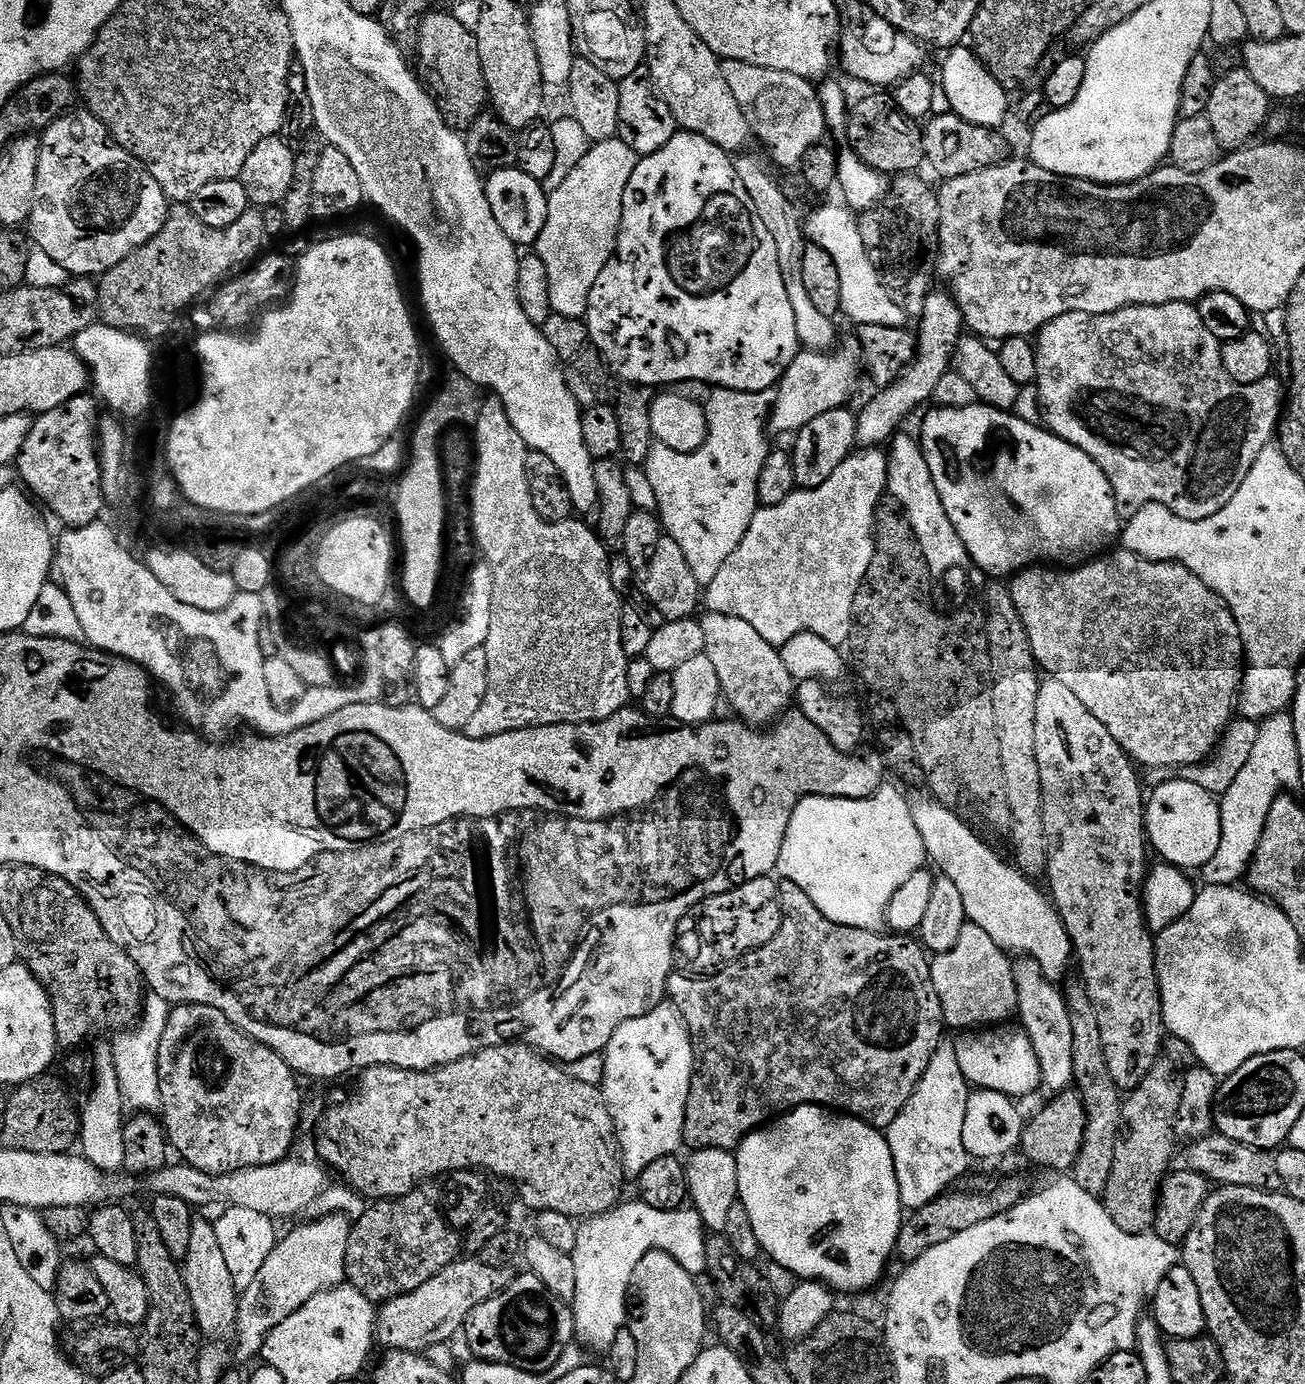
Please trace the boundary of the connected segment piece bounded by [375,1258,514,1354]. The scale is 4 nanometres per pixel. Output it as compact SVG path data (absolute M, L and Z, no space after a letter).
M479 1258L464 1259L456 1259L446 1270L434 1274L430 1282L418 1286L418 1290L389 1300L379 1309L375 1335L385 1349L424 1354L432 1346L449 1343L451 1336L463 1329L473 1310L494 1298L514 1279L508 1268L486 1266Z

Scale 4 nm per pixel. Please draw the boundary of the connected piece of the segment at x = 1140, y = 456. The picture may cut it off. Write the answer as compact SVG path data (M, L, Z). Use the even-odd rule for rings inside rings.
M1195 303L1139 304L1114 310L1110 314L1062 314L1040 329L1034 343L1038 354L1038 374L1034 391L1040 395L1040 408L1044 411L1043 427L1058 438L1078 446L1078 450L1086 453L1103 470L1112 487L1121 521L1131 520L1147 504L1161 504L1178 518L1187 520L1201 520L1218 514L1218 510L1222 510L1222 506L1226 506L1226 502L1230 502L1230 498L1238 494L1238 486L1242 486L1246 474L1250 474L1254 458L1258 458L1258 454L1262 454L1264 447L1277 435L1282 415L1282 384L1280 388L1275 375L1268 376L1262 382L1236 384L1222 366L1221 341L1216 340L1210 330L1206 330Z

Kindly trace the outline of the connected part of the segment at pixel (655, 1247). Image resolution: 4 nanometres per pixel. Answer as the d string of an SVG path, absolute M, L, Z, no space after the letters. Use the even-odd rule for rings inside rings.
M641 1200L622 1202L606 1214L585 1217L578 1225L574 1250L570 1253L577 1275L575 1296L570 1307L575 1314L576 1340L580 1346L606 1354L614 1344L615 1335L627 1325L627 1302L634 1270L648 1252L660 1251L670 1254L688 1273L700 1276L707 1271L707 1235L701 1215L696 1209L685 1206L678 1211L658 1211Z

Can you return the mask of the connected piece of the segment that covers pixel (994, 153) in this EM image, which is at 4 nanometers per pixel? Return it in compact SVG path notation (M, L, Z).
M951 110L933 115L923 125L924 129L924 159L927 167L933 168L940 175L941 181L962 178L962 174L974 174L978 170L986 170L990 166L1004 164L1013 155L1008 140L1003 131L974 126Z

